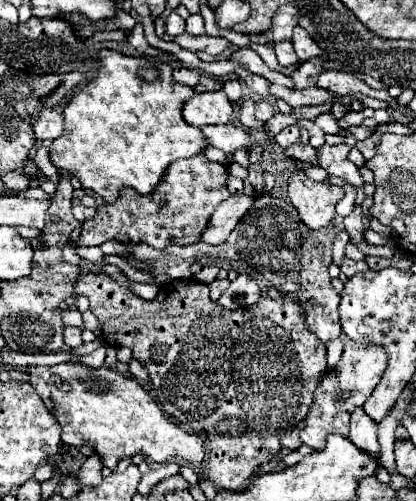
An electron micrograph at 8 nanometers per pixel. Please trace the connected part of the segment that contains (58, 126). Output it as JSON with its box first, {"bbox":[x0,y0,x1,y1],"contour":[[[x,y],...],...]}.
{"bbox":[34,110,64,140],"contour":[[[44,110],[38,118],[38,122],[34,124],[34,134],[36,140],[54,140],[60,138],[60,134],[64,132],[64,120],[62,114],[54,112],[54,110]]]}

